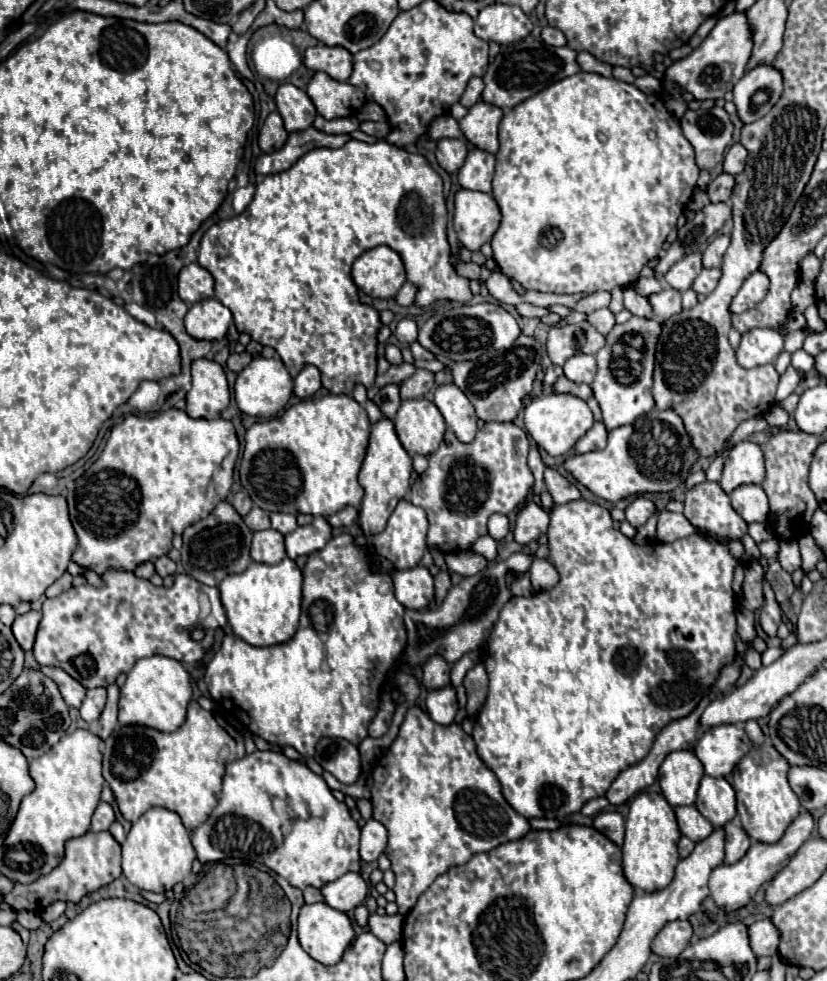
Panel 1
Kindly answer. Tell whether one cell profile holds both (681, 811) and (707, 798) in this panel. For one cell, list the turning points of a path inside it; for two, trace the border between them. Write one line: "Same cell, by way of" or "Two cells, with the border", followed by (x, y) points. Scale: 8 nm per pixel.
Two cells, with the border (694, 805), (698, 808), (700, 814), (712, 823), (715, 829)

